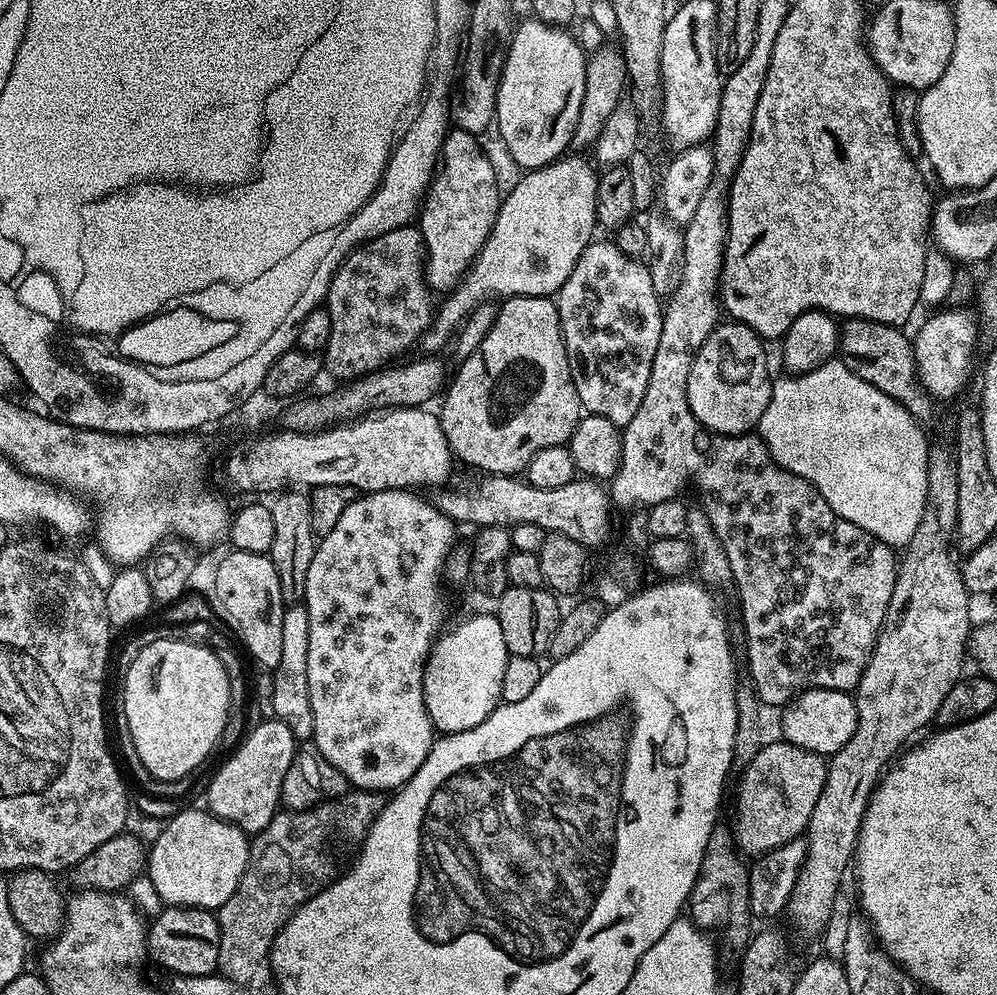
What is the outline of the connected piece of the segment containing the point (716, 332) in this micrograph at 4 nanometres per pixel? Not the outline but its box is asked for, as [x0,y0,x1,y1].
[686,322,773,436]

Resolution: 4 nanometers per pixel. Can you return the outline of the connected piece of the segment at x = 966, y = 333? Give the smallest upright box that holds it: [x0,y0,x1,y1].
[914,308,978,401]

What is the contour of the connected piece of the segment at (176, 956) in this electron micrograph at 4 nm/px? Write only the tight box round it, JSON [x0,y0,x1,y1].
[146,906,220,976]

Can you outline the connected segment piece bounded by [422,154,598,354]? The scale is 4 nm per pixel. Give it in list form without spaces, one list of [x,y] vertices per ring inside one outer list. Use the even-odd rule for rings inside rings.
[[[565,154],[560,157],[559,160],[553,160],[550,164],[545,164],[543,168],[533,168],[523,173],[524,177],[513,186],[512,189],[507,189],[506,195],[500,201],[500,209],[498,210],[498,218],[494,222],[494,226],[490,230],[490,234],[486,238],[486,242],[482,246],[482,250],[476,255],[475,260],[472,261],[472,265],[468,267],[468,271],[464,273],[464,277],[460,279],[459,284],[447,293],[443,297],[444,300],[439,301],[438,307],[434,312],[434,319],[431,324],[428,325],[427,331],[422,337],[422,345],[424,344],[425,353],[432,354],[435,348],[440,348],[444,343],[447,345],[449,341],[456,336],[458,329],[467,320],[468,316],[476,310],[480,305],[487,305],[489,302],[495,301],[495,296],[499,298],[507,298],[510,296],[547,296],[551,297],[553,294],[559,293],[560,287],[566,282],[566,278],[570,278],[570,270],[574,270],[574,266],[578,262],[578,258],[582,254],[582,250],[586,250],[586,246],[593,243],[594,235],[592,231],[597,231],[598,225],[595,214],[595,202],[596,202],[596,186],[598,179],[598,172],[591,163],[590,165],[584,161],[585,157],[580,154]]]

